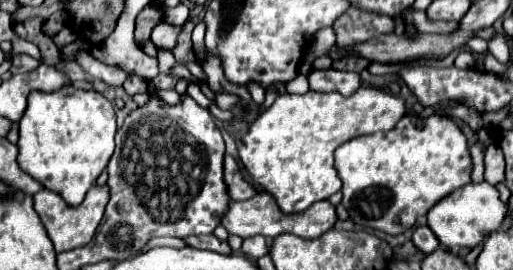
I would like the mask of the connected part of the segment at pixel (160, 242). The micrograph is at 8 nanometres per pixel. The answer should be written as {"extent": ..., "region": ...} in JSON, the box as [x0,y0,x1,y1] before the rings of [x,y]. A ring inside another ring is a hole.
{"extent":[142,237,188,251],"region":[[[156,237],[156,239],[150,239],[150,243],[142,249],[142,251],[146,251],[146,249],[152,249],[152,247],[188,247],[186,245],[186,241],[184,239],[176,239],[176,237]]]}

